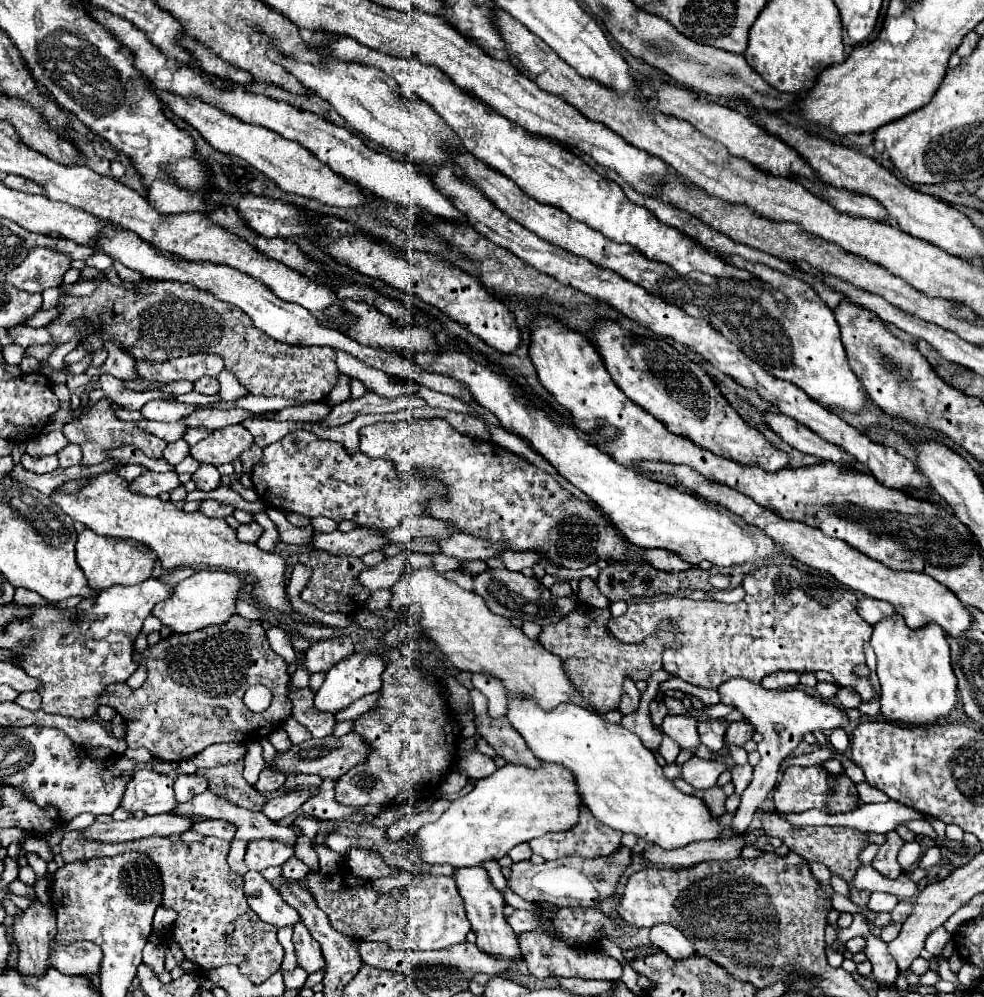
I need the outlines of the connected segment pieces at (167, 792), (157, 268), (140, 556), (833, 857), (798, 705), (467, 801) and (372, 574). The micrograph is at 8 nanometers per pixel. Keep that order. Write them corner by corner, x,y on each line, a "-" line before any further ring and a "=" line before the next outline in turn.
138,769
126,785
120,807
126,811
144,811
146,815
168,813
178,805
172,783
174,779
168,775
158,775
152,769
=
108,225
104,229
104,253
108,253
114,261
120,261
122,265
130,267
130,269
138,269
144,277
152,277
152,279
172,279
172,281
182,281
182,283
190,283
194,287
198,287
200,291
206,291
206,293
212,293
216,299
220,301
226,301
230,305
236,305
240,307
244,313
248,313
254,321
254,325
258,329
262,329
264,333
268,333
270,337
274,337
276,341
282,341
282,343
290,343
290,345
328,345
332,349
338,349
338,351
346,351
350,353
352,357
356,357
358,361
374,367
374,369
380,369
384,373
390,373
394,377
400,377
400,379
406,379
406,381
414,381
418,385
424,385
428,389
434,389
434,391
440,391
440,393
446,393
446,395
452,395
452,397
458,397
466,403
470,403
476,413
480,413
488,423
494,423
498,425
496,417
492,417
492,413
488,413
486,409
480,409
472,397
468,397
468,391
452,381
450,377
444,377
444,375
438,375
438,373
430,373
430,371
424,371
422,367
418,367
416,363
410,361
410,357
404,357
400,353
388,353
388,351
378,351
374,347
366,347
366,345
360,345
356,339
344,335
340,329
334,329
334,327
324,327
320,325
320,321
308,313
308,309
296,305
296,303
286,303
286,301
280,301
266,285
260,285
260,281
244,275
244,273
236,273
236,269
228,269
226,265
212,265
212,263
206,263
206,261
182,261
178,257
164,257
160,255
152,245
148,245
144,239
136,237
134,233
130,231
122,231
118,225
=
84,529
76,541
76,561
84,571
90,589
102,591
112,585
138,585
152,575
156,555
144,549
138,541
124,541
118,537
104,537
92,529
=
764,811
760,815
760,823
762,823
762,831
770,837
778,837
782,839
782,843
798,853
800,857
804,857
806,861
818,861
824,863
832,873
844,877
846,881
852,879
852,873
856,873
858,869
858,853
864,849
864,839
868,835
856,831
856,829
848,829
848,827
808,827
808,825
792,825
790,821
782,819
780,815
774,811
=
732,677
730,681
722,683
718,687
718,693
722,697
722,703
732,705
734,709
738,709
746,719
752,721
756,731
764,735
764,739
758,743
760,763
754,767
752,781
746,787
746,791
742,793
740,807
738,807
738,811
734,813
734,817
730,821
728,833
732,837
736,837
736,835
746,833
746,829
750,827
758,805
764,803
768,793
778,783
780,763
784,761
784,757
788,753
792,753
796,749
796,745
802,741
804,733
816,731
816,729
818,731
830,731
830,729
836,729
836,727
846,727
848,717
846,717
846,713
842,709
834,707
832,703
824,703
822,699
812,697
802,689
774,689
774,691
770,691
770,689
764,689
760,683
748,681
744,677
=
508,763
494,775
476,781
470,793
454,799
438,821
406,837
414,849
420,851
424,863
448,863
456,869
472,867
490,859
500,859
514,845
534,837
570,829
578,821
578,807
580,797
574,787
574,777
562,765
542,763
540,769
528,769
=
406,551
406,553
400,553
396,557
388,557
384,559
382,563
362,571
358,575
358,581
362,587
366,587
368,591
376,591
376,589
388,589
394,585
396,579
400,579
400,573
404,571
404,565
410,563
412,567
416,569
422,569
422,567
432,567
432,559
430,555
424,555
424,553
412,553
412,551

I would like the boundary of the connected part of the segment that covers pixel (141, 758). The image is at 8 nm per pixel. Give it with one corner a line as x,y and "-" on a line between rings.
140,747
140,749
126,749
122,755
128,757
128,759
134,759
138,765
146,765
146,763
152,761
152,755
144,747

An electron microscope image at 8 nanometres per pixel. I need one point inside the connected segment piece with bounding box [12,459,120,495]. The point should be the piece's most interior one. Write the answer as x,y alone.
46,483

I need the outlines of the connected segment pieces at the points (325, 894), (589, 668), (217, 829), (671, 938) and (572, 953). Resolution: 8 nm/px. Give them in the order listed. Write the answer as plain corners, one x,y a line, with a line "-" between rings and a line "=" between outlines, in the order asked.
344,865
328,874
308,873
308,887
318,907
328,915
332,927
358,941
384,941
392,949
444,949
464,943
470,931
464,901
452,877
414,877
404,887
404,897
400,901
394,901
388,893
374,893
370,881
344,871
=
580,605
570,615
564,615
552,625
542,627
540,643
564,663
564,671
574,683
576,691
602,715
608,711
618,711
622,697
622,683
626,677
632,681
648,679
656,669
662,669
662,653
666,649
680,649
682,633
678,631
676,621
662,621
654,635
646,637
640,643
626,645
606,633
610,609
596,609
=
200,819
192,825
192,831
204,835
204,837
218,837
232,841
234,839
234,825
228,825
226,821
210,821
210,819
=
670,923
654,925
650,929
650,943
672,959
686,959
690,955
698,955
692,941
=
548,931
540,933
522,933
518,935
518,945
522,949
522,959
528,965
528,973
536,979
560,975
560,977
582,977
582,979
602,979
602,981
616,981
622,977
622,965
604,955
604,953
576,953
576,949
558,943

